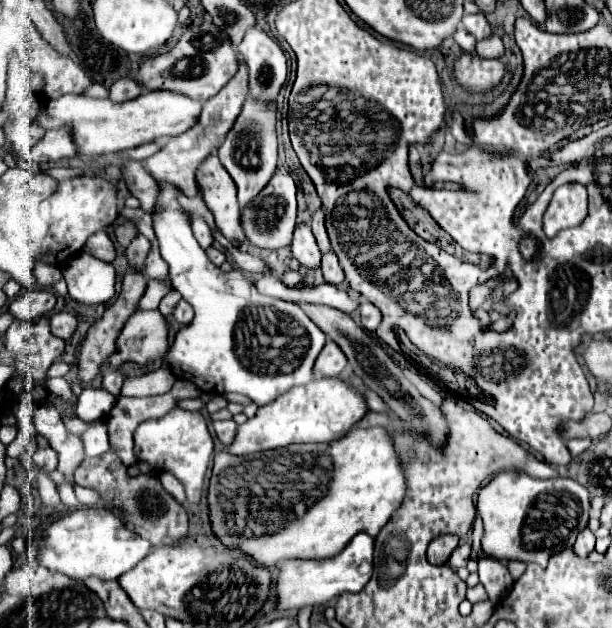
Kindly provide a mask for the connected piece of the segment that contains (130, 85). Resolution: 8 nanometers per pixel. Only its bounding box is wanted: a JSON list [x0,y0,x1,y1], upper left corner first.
[110,78,144,102]

